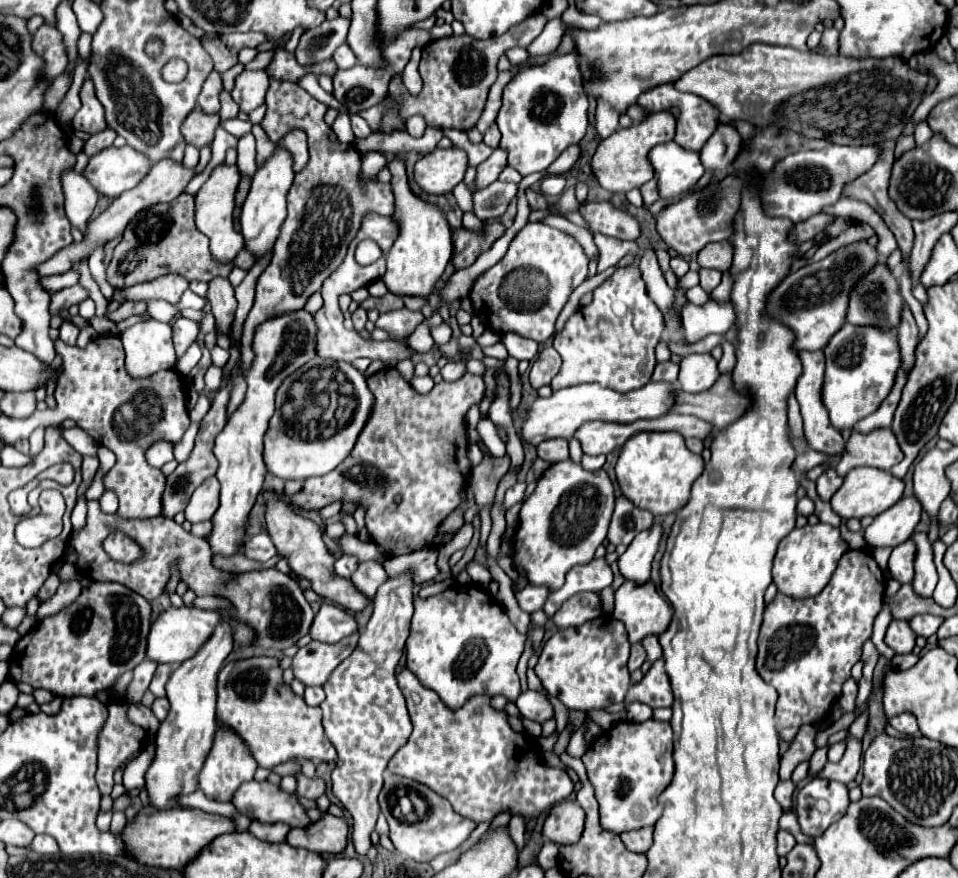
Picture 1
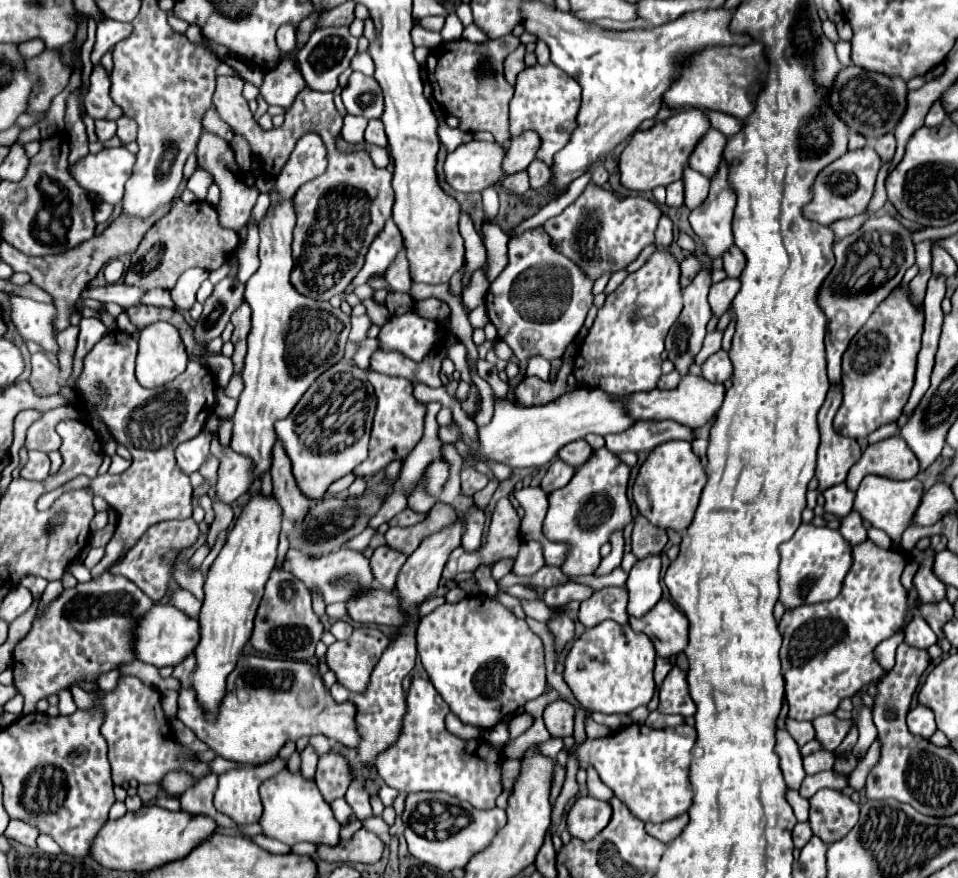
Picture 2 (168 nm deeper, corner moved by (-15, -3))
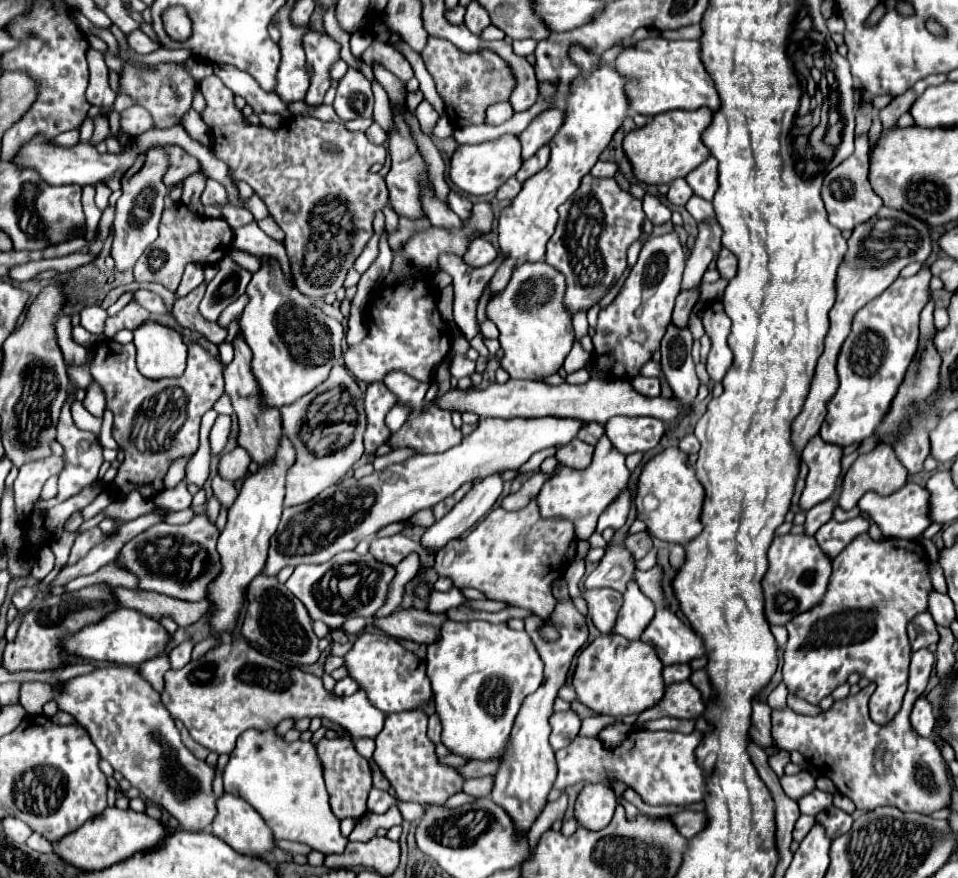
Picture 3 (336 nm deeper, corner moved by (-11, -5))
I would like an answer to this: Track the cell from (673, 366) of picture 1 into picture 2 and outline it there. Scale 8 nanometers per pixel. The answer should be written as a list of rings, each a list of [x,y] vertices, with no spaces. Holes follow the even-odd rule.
[[[676,371],[668,373],[668,375],[662,375],[660,381],[658,381],[658,389],[676,389],[676,385],[680,383],[680,375]]]

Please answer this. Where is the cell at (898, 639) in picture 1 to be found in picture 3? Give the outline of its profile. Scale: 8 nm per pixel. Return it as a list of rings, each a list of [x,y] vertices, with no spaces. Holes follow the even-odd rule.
[[[928,611],[916,615],[916,619],[910,621],[908,625],[908,637],[910,637],[910,645],[912,651],[924,649],[932,643],[938,643],[938,631],[936,631],[936,623],[932,619],[932,615]]]

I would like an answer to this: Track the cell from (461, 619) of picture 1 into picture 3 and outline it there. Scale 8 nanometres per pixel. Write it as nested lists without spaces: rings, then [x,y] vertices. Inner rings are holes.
[[[446,619],[440,629],[440,639],[426,647],[426,671],[436,699],[436,713],[440,715],[444,729],[442,743],[452,753],[466,759],[502,759],[514,717],[524,699],[540,687],[542,669],[542,659],[536,655],[536,647],[532,647],[532,639],[528,639],[526,631],[514,631],[508,623],[458,623]]]

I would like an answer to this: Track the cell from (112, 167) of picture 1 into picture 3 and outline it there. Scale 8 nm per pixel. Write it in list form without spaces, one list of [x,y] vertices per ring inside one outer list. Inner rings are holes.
[[[34,137],[32,141],[28,141],[22,149],[20,149],[20,155],[14,159],[14,163],[22,165],[22,167],[32,167],[40,173],[40,177],[50,183],[50,185],[68,185],[68,183],[78,183],[82,187],[86,185],[106,185],[110,187],[112,191],[121,189],[122,175],[130,169],[130,165],[134,163],[136,159],[136,153],[134,151],[126,151],[126,153],[98,153],[96,147],[92,145],[84,145],[84,143],[78,143],[74,147],[56,147],[56,145],[50,145],[48,139],[44,137]]]

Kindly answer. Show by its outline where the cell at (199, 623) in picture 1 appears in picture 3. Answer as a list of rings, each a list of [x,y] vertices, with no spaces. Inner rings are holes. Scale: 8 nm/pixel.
[[[124,607],[122,611],[114,611],[100,623],[94,623],[90,627],[84,627],[76,635],[70,635],[64,643],[66,651],[72,655],[78,655],[82,659],[92,661],[110,661],[118,665],[142,665],[144,661],[156,659],[162,655],[172,643],[172,635],[160,625],[160,621]]]

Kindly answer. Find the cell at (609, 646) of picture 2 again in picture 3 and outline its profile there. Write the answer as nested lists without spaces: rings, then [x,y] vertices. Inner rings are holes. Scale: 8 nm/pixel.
[[[600,635],[578,655],[578,663],[572,675],[572,687],[578,701],[590,707],[598,715],[624,717],[632,713],[642,713],[652,707],[664,695],[662,681],[662,661],[658,659],[654,647],[644,641],[620,639],[620,635]]]

